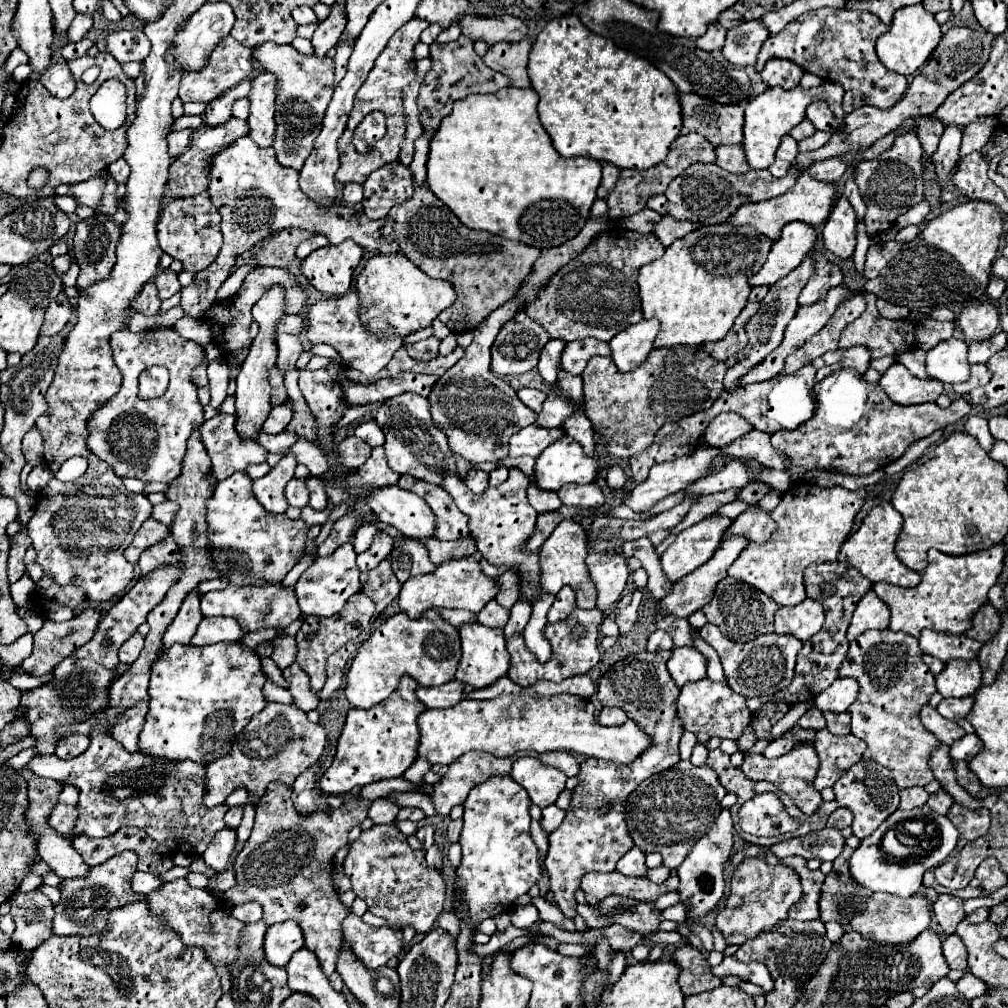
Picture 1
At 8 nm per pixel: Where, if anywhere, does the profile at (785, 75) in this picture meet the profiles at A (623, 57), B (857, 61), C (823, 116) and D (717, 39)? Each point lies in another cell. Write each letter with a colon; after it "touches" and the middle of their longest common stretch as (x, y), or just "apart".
A: apart
B: touches (787, 60)
C: apart
D: apart

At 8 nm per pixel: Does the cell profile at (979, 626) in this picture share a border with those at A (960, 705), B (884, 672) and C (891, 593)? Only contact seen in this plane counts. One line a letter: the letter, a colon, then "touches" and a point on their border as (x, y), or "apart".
A: apart
B: apart
C: touches (972, 616)

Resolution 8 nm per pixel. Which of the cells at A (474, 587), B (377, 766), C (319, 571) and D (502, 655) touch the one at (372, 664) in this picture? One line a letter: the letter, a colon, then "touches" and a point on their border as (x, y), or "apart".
A: touches (417, 617)
B: touches (390, 694)
C: apart
D: touches (460, 653)

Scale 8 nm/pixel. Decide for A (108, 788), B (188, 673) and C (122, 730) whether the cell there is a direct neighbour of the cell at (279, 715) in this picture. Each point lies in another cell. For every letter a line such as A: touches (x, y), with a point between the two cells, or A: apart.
A: touches (204, 792)
B: touches (236, 736)
C: apart

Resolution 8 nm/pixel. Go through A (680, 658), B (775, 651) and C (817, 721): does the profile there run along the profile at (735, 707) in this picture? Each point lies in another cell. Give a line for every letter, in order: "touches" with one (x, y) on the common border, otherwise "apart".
A: touches (693, 682)
B: touches (735, 691)
C: apart

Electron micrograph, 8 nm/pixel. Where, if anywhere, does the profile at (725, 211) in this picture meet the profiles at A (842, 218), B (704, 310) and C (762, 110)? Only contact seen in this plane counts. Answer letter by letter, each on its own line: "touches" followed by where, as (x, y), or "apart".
A: apart
B: touches (713, 223)
C: touches (759, 169)

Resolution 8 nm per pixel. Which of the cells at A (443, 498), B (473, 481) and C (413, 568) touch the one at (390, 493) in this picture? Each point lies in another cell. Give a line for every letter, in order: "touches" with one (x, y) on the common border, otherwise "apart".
A: touches (425, 502)
B: apart
C: touches (410, 537)

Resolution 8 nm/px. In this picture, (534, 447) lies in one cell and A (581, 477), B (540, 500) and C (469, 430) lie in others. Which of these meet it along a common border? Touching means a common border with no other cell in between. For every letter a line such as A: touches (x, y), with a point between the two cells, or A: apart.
A: touches (549, 444)
B: apart
C: touches (513, 434)

